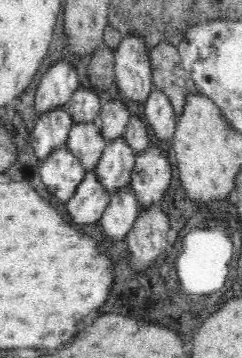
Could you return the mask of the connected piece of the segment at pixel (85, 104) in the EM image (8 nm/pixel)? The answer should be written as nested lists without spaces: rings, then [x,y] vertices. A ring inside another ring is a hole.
[[[80,86],[65,106],[73,124],[92,124],[99,120],[101,111],[99,97],[90,87]]]

